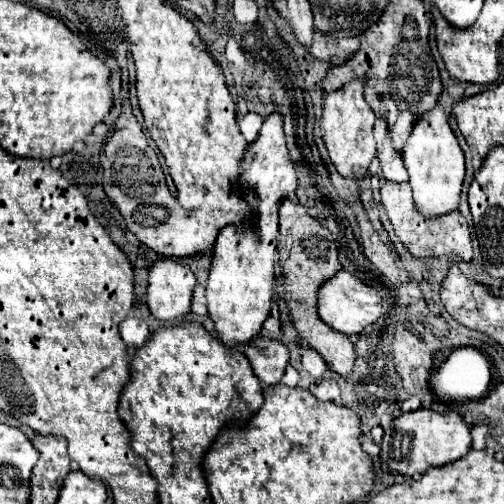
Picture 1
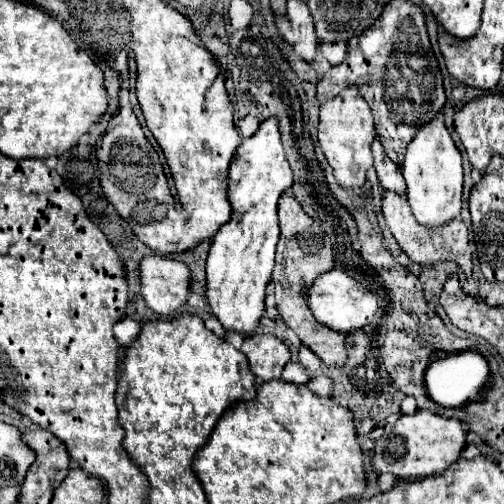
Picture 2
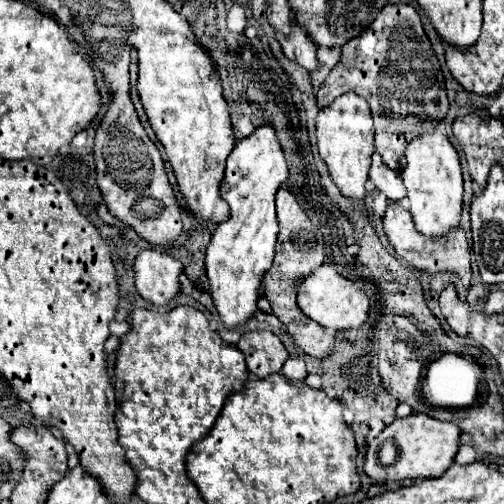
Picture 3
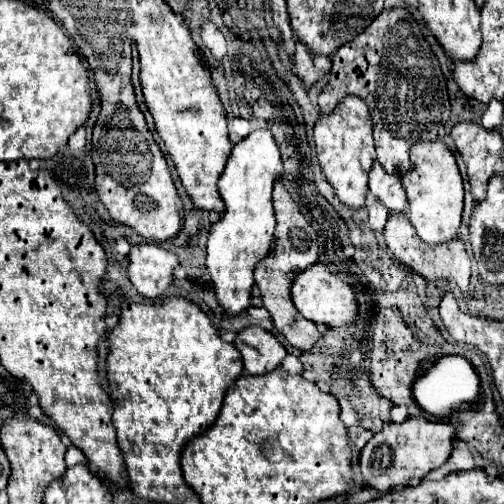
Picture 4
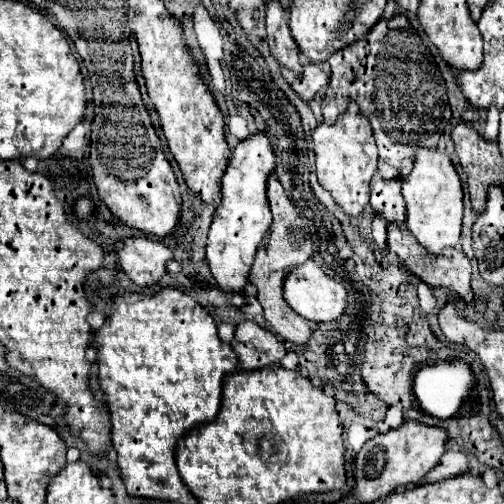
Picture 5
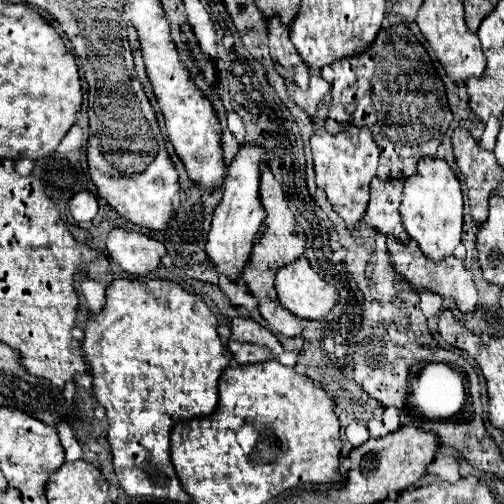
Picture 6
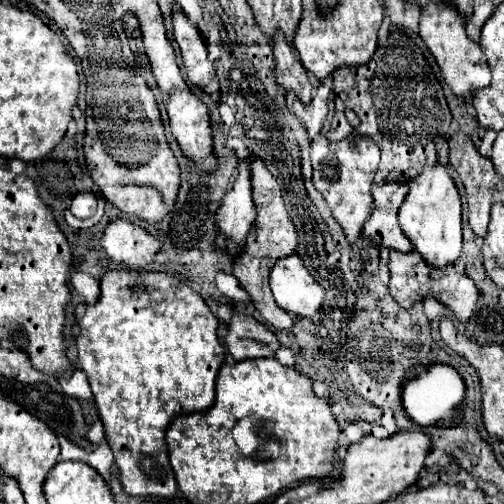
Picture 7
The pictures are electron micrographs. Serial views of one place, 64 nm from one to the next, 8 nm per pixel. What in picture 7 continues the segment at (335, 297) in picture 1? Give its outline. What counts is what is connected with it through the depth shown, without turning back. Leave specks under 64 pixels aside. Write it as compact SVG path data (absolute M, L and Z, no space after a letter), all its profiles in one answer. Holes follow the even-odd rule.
M298 254L282 258L270 272L270 288L274 300L292 316L314 318L324 304L324 288L304 266Z

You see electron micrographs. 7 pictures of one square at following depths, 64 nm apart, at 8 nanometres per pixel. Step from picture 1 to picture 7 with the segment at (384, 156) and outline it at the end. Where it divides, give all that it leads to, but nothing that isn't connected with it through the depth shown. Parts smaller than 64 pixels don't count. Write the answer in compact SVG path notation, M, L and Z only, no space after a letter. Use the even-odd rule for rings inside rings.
M374 184L372 186L374 208L372 216L364 224L362 234L388 250L410 252L412 244L398 226L398 208L406 194L408 194L406 184L384 184L384 186Z

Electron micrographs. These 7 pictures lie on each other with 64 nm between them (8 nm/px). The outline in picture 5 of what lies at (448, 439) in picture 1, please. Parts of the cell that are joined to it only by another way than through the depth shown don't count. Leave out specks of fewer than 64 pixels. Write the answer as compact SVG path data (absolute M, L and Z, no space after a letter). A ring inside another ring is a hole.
M418 420L404 422L400 428L392 428L386 434L370 438L360 454L356 454L356 490L354 496L360 502L374 502L384 494L394 492L398 486L418 484L440 462L446 452L448 432L438 426L426 426Z

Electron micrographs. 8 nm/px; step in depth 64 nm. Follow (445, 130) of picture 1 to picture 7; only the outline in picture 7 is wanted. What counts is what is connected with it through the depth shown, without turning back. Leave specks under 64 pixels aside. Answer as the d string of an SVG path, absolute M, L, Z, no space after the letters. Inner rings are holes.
M436 162L428 168L424 168L420 172L420 176L416 176L408 182L408 196L404 198L404 204L398 210L398 220L400 220L400 228L406 234L406 238L424 256L424 260L428 264L432 264L434 268L446 268L446 264L456 262L456 258L460 256L460 250L462 250L462 202L460 202L460 194L454 184L454 178L450 176L450 172L446 170L444 164Z

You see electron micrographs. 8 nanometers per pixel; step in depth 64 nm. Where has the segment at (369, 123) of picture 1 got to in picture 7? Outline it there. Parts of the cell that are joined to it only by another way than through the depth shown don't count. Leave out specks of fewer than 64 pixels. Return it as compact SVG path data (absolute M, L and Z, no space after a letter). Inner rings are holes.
M316 136L316 140L312 140L314 186L324 194L326 204L332 210L332 216L340 222L350 242L356 242L364 222L372 212L370 186L378 162L380 162L380 150L376 148L376 144L372 144L370 136L348 136L340 142L330 142L326 140L326 136Z

